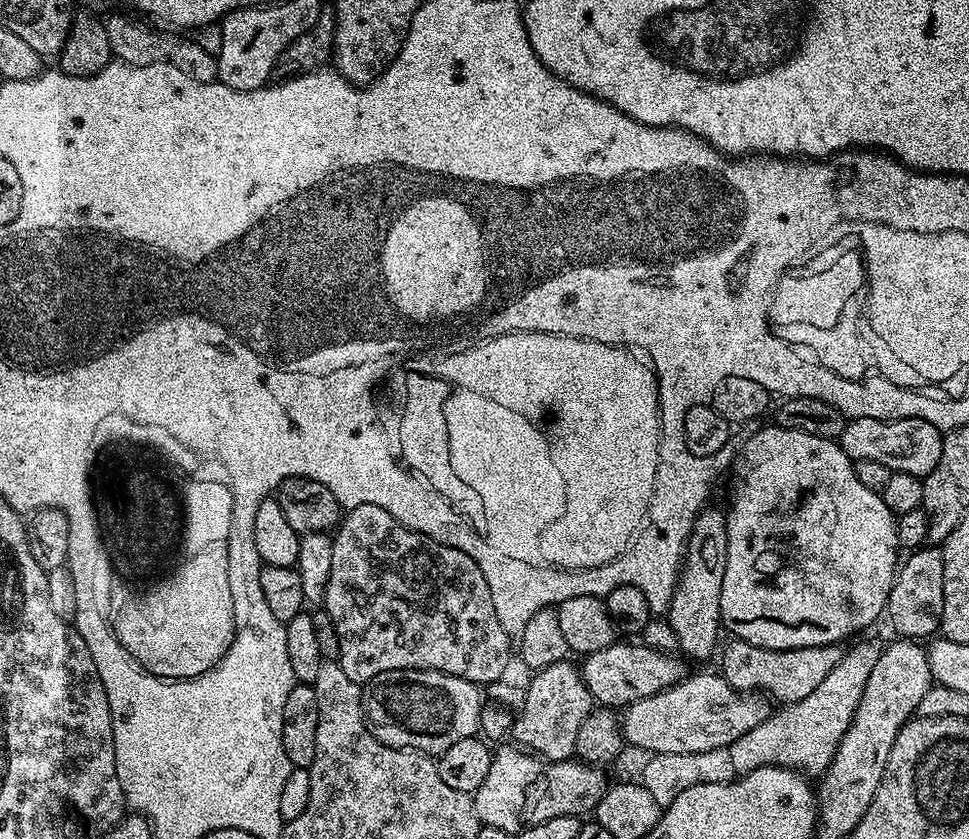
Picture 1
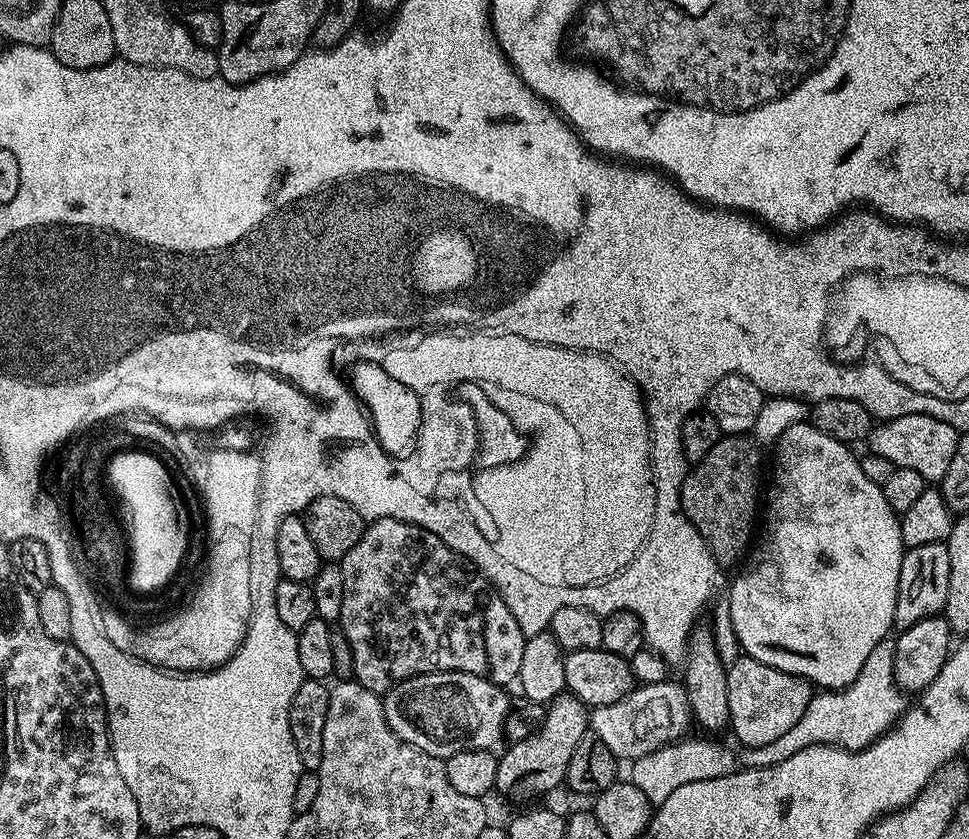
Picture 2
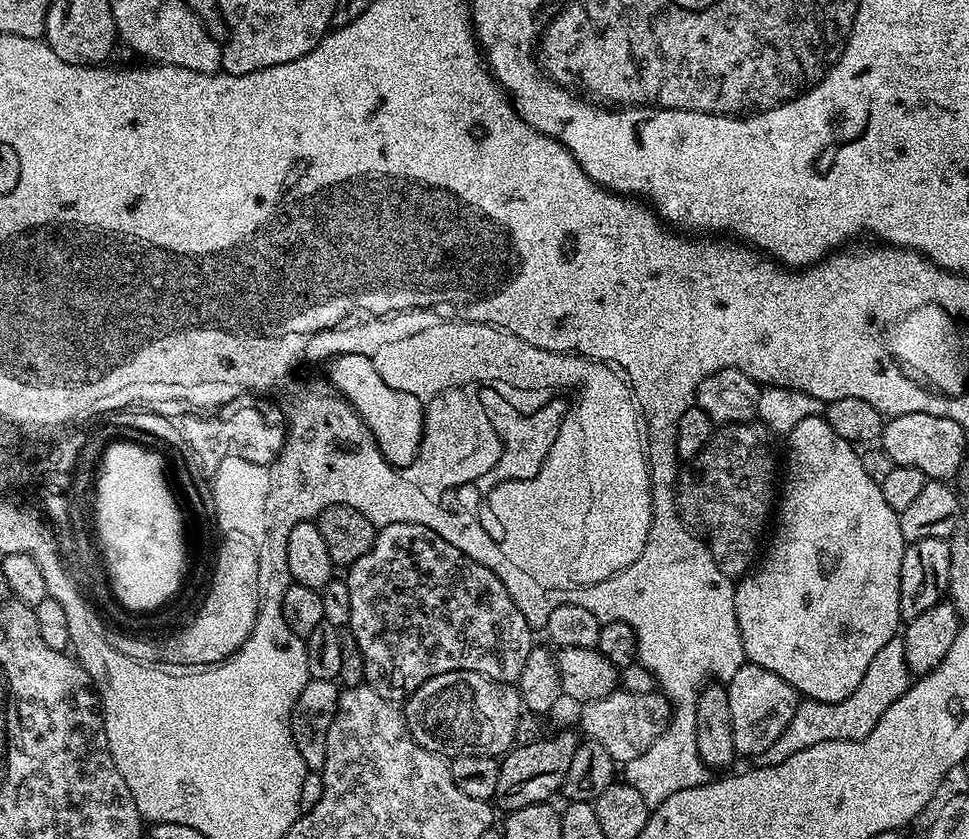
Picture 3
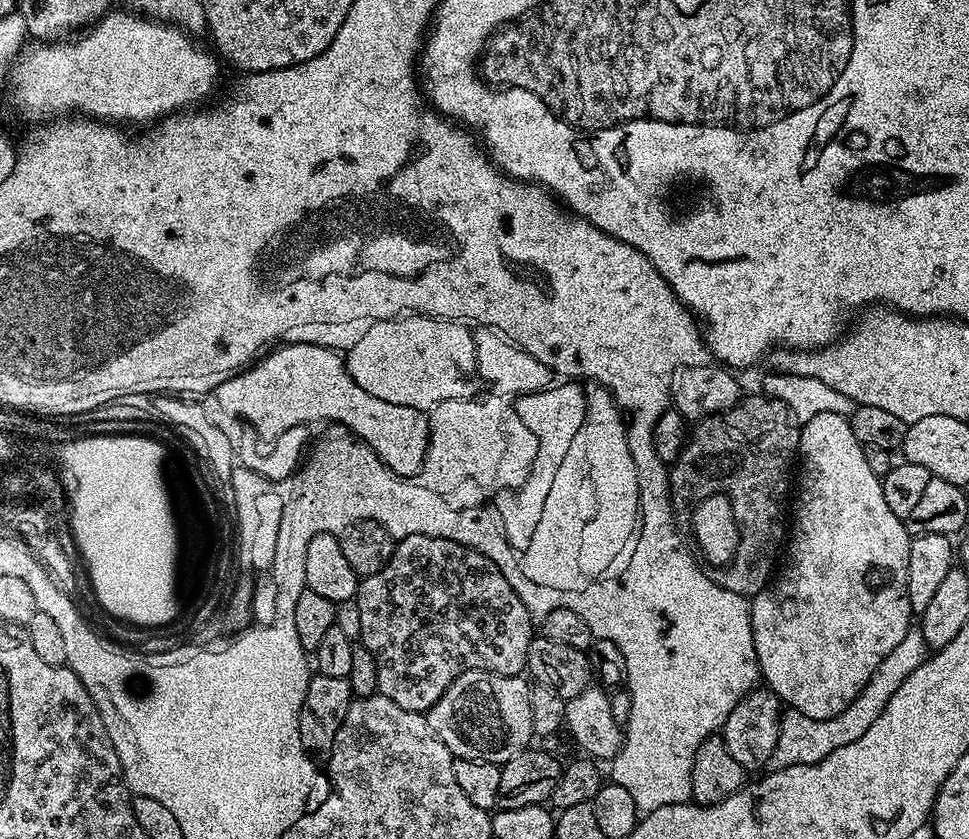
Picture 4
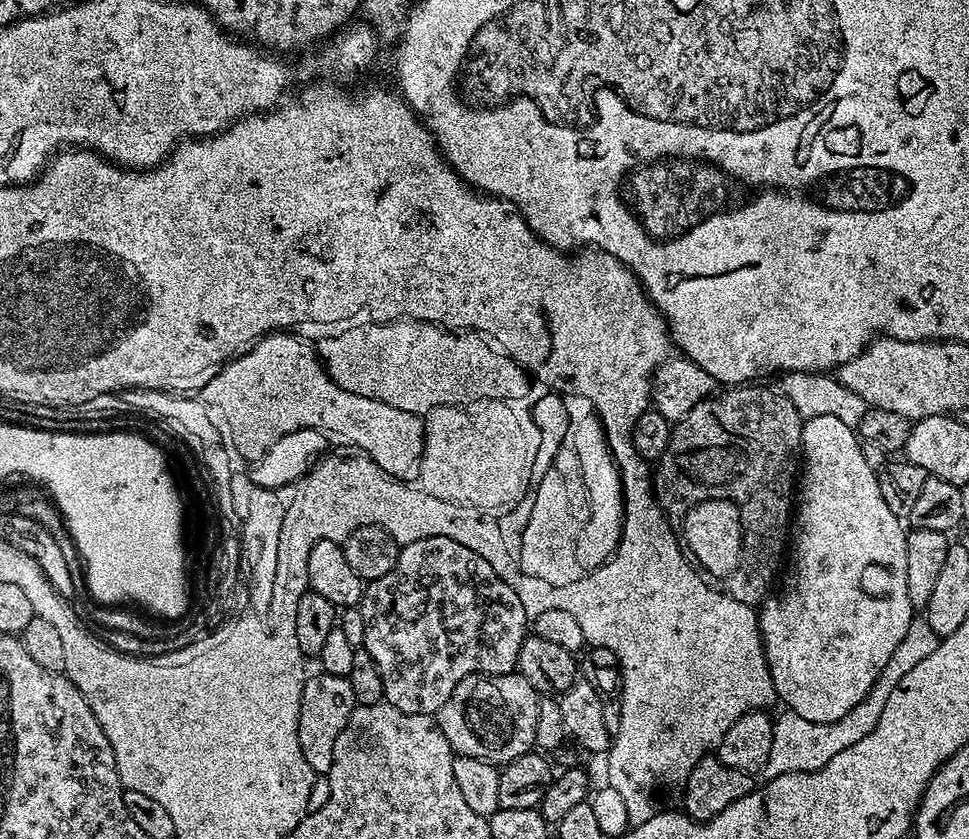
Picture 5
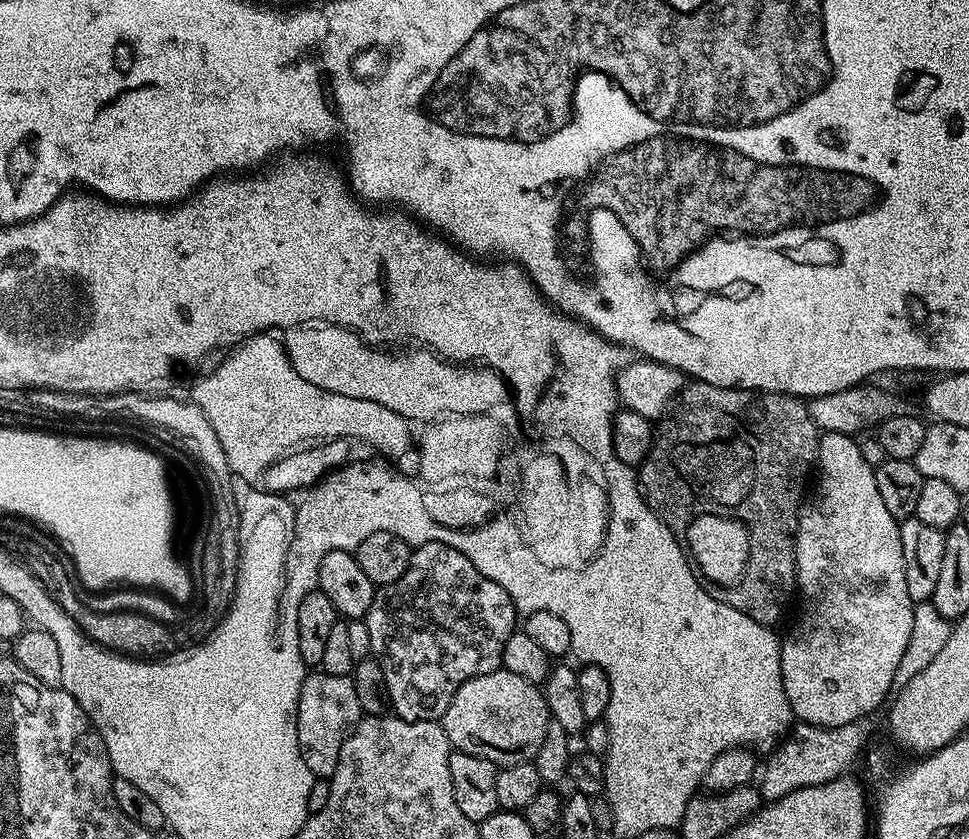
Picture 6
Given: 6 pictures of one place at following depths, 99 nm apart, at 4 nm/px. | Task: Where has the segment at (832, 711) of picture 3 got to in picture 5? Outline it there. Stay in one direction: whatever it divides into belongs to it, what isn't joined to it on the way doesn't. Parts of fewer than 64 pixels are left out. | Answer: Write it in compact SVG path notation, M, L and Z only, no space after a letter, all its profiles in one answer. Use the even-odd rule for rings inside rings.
M913 615L910 626L906 630L906 638L898 642L898 650L890 656L890 662L886 664L886 670L876 680L875 687L872 688L866 697L846 718L838 718L838 722L809 722L802 718L802 714L794 714L787 710L781 711L780 717L772 720L772 741L770 742L770 758L766 758L762 776L765 781L773 780L786 774L787 772L813 772L819 768L824 768L836 754L842 754L854 742L866 738L870 730L878 726L878 718L882 718L882 710L886 710L886 698L899 688L902 678L922 658L927 658L934 654L934 650L940 645L941 637L936 635L930 622L923 615Z

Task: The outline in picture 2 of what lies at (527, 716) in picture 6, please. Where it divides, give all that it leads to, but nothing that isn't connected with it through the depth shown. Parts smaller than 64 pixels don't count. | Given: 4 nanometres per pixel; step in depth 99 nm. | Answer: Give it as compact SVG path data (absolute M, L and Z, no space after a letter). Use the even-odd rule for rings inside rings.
M427 672L393 683L392 687L383 693L384 718L399 740L405 740L410 746L431 756L447 758L464 748L485 747L488 741L484 740L496 740L502 736L504 717L510 710L508 696L504 692L507 691L501 685L469 672Z

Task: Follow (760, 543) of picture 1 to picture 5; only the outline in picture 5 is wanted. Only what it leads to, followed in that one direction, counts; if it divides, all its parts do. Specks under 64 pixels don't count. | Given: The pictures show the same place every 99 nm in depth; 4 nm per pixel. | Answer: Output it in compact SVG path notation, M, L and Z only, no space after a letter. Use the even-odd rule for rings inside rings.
M830 415L805 419L802 430L802 475L798 480L798 503L794 508L794 548L796 544L796 588L792 588L781 600L767 599L759 609L760 634L764 637L765 652L768 658L768 669L776 687L779 703L794 714L802 714L809 722L838 722L838 718L846 718L854 706L858 706L876 685L876 680L886 670L890 656L898 650L898 642L906 638L906 630L910 626L914 609L910 602L910 594L906 590L906 535L905 525L901 517L890 514L890 506L882 498L882 490L878 490L877 469L867 464L862 458L860 449L861 437L857 429L841 422Z

